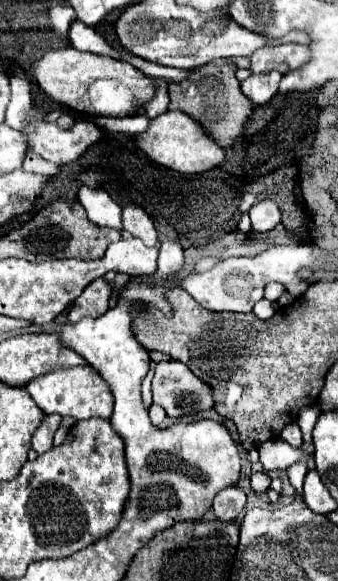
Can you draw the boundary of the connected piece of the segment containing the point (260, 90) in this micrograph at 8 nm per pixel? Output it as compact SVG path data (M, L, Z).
M277 71L251 75L241 83L241 91L253 105L263 105L277 93L279 81L281 81L281 73Z

